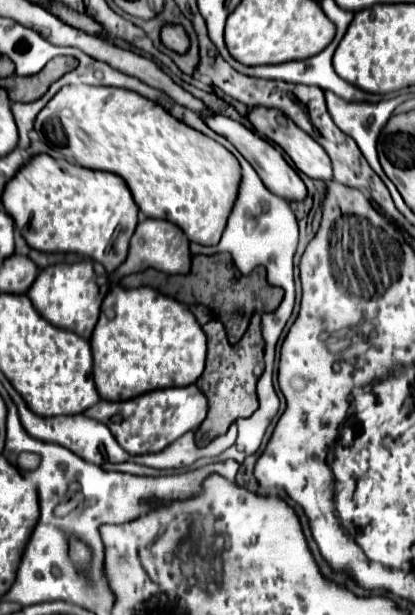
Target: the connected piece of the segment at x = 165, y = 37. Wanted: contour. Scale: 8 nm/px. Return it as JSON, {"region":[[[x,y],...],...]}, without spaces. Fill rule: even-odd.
{"region":[[[165,25],[161,29],[161,41],[165,47],[177,51],[179,55],[185,55],[189,51],[189,37],[181,25]]]}

